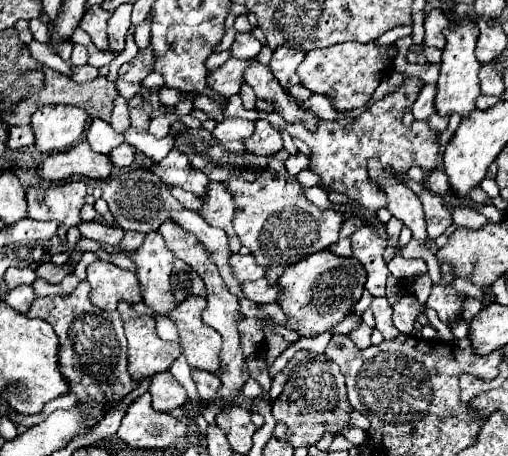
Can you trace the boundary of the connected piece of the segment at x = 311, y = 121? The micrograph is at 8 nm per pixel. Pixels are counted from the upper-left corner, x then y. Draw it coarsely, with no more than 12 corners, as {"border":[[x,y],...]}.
{"border":[[257,59],[245,69],[245,83],[259,99],[273,101],[287,121],[303,121],[309,129],[317,117],[289,103],[267,65]]}

